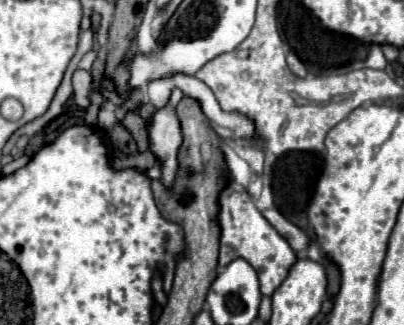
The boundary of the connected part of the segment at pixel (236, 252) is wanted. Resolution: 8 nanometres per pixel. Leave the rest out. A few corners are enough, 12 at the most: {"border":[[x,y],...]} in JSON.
{"border":[[247,190],[219,196],[221,254],[247,260],[271,296],[299,260]]}

